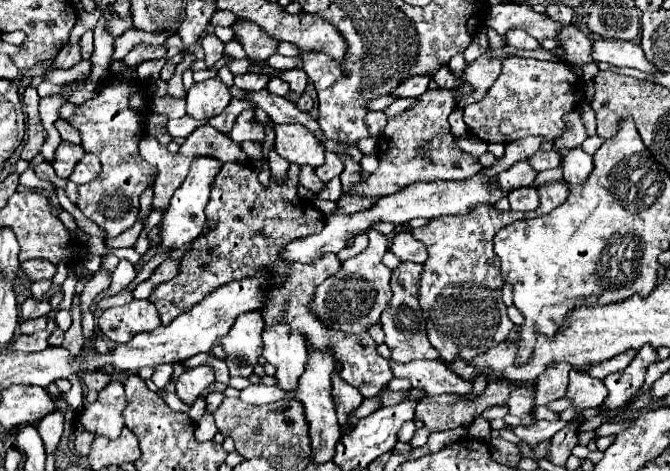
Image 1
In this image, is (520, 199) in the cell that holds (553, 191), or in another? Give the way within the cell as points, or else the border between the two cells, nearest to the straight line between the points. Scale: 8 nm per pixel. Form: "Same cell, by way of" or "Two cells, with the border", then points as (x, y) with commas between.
Two cells, with the border (525, 214), (527, 212), (532, 212), (533, 210), (536, 210), (539, 207), (539, 190)

